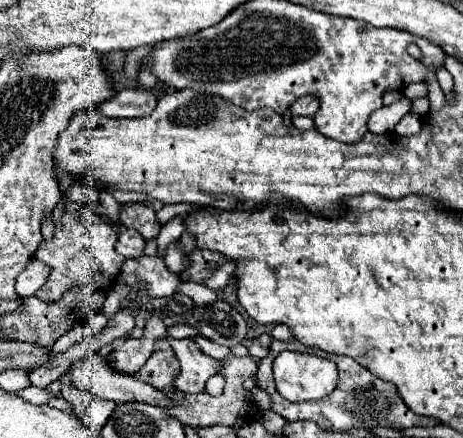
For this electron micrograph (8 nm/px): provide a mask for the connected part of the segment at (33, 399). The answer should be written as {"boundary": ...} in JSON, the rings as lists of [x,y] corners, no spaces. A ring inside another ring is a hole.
{"boundary":[[[26,387],[26,389],[22,389],[22,391],[18,391],[16,393],[18,397],[22,397],[22,399],[26,399],[28,403],[32,403],[32,405],[44,405],[44,403],[48,403],[54,395],[50,393],[50,391],[46,391],[46,389],[38,389],[38,387]]]}

